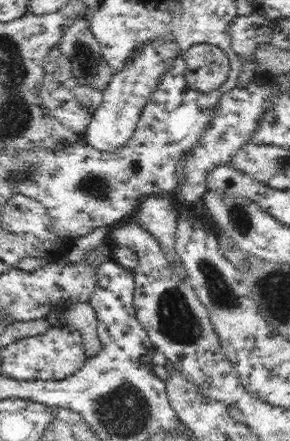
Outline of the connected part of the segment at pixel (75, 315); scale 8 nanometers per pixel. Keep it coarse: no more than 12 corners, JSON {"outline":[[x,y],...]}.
{"outline":[[76,301],[63,311],[80,331],[87,358],[102,349],[90,302]]}

